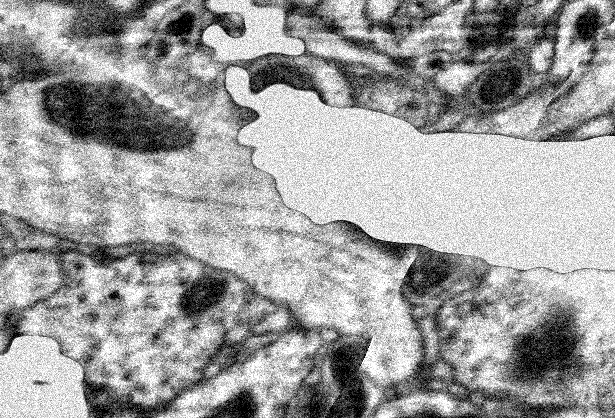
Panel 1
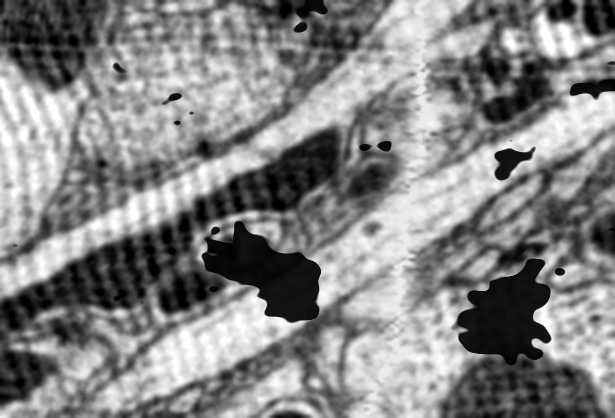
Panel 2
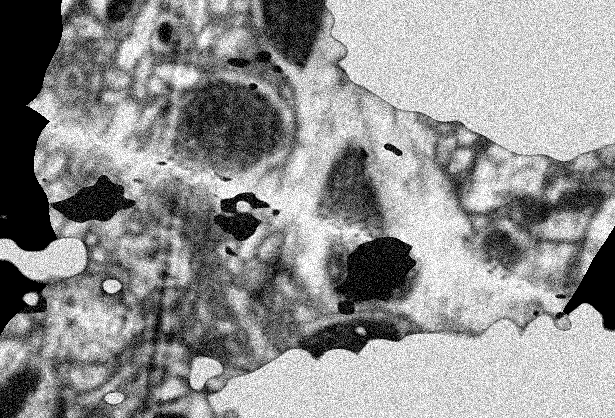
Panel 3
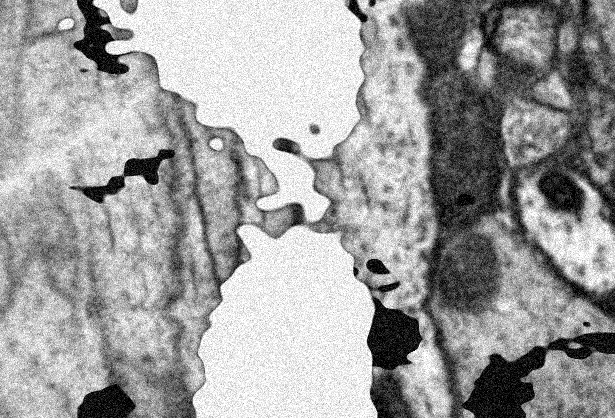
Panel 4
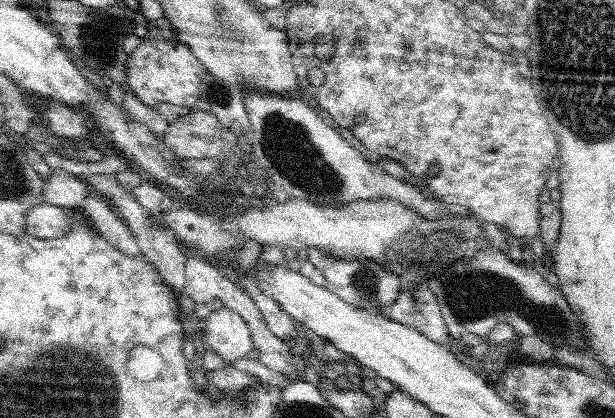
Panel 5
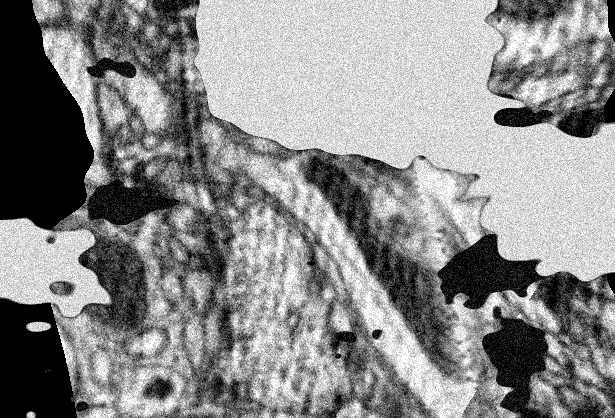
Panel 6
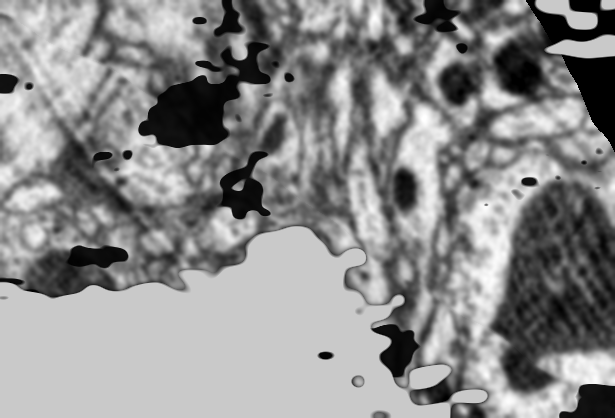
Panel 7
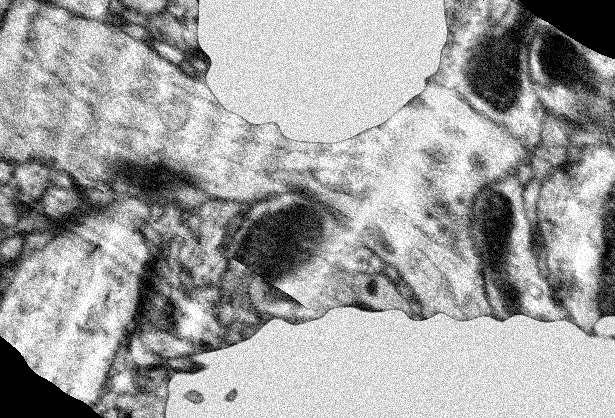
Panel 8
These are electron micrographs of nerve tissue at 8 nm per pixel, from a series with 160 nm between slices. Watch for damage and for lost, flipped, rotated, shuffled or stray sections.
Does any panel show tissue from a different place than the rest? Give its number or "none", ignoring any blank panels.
4

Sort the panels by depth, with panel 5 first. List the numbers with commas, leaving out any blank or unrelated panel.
5, 2, 6, 7, 8, 1, 3

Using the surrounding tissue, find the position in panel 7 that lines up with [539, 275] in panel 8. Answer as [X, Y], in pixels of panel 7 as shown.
[440, 284]

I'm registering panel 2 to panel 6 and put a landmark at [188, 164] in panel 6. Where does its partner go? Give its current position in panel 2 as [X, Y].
[347, 43]

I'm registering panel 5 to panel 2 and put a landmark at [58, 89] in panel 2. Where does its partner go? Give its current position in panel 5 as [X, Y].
[570, 116]

